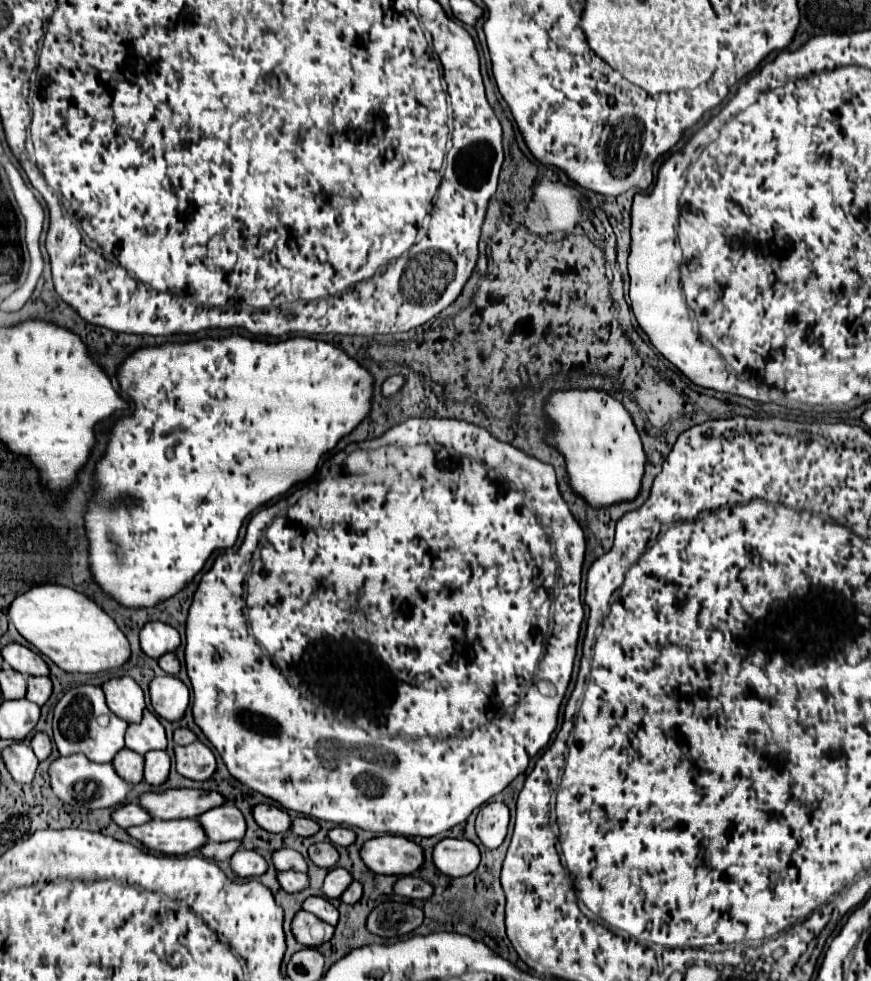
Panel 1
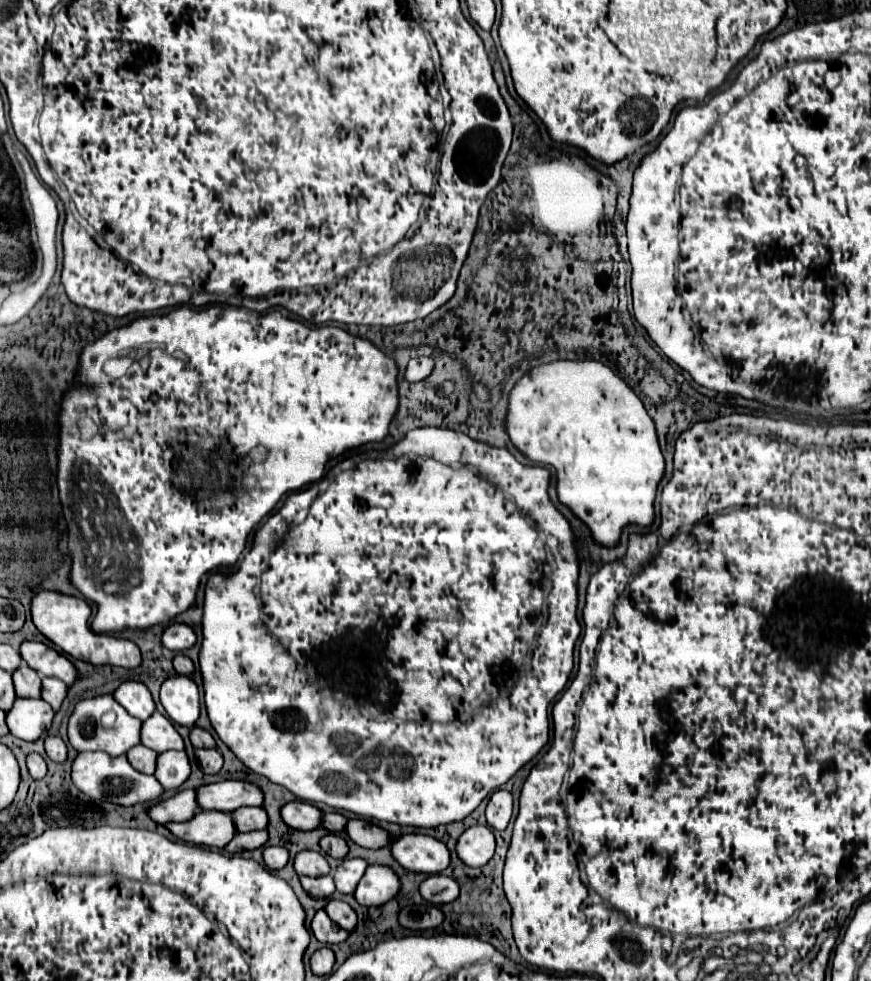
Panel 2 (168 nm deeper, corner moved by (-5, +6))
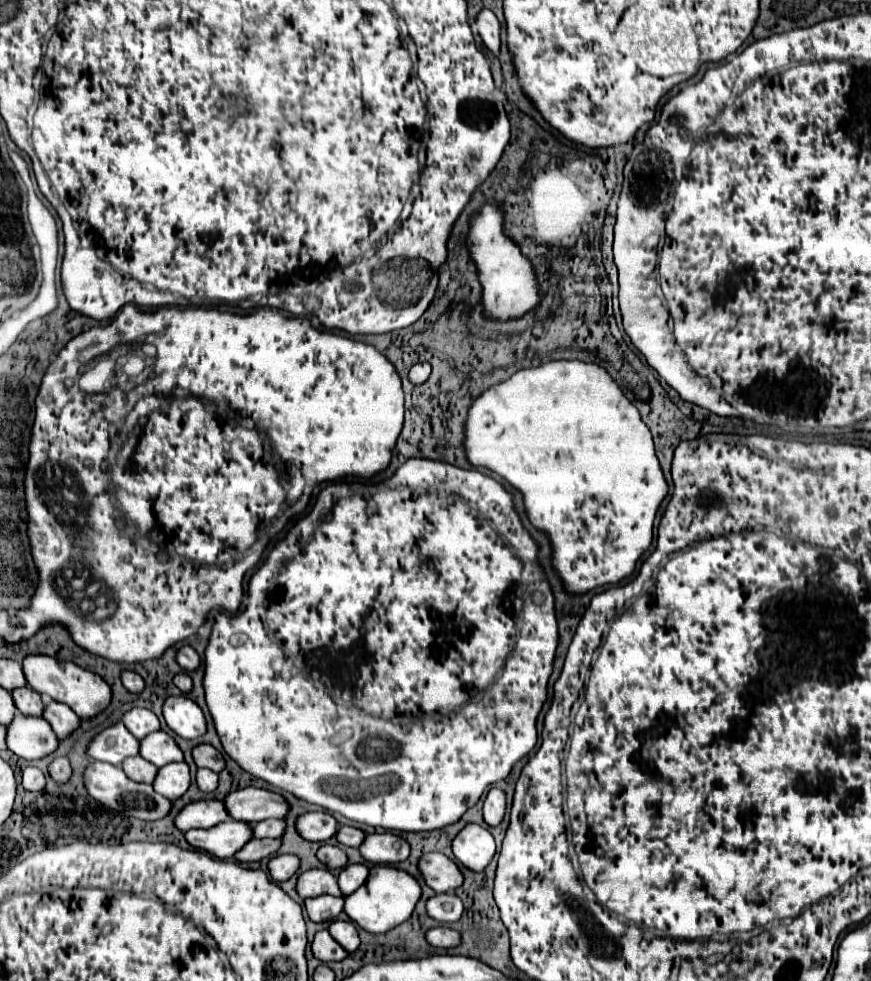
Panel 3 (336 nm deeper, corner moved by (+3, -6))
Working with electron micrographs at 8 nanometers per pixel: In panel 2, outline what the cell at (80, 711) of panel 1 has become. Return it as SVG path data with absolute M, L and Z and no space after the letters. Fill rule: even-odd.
M105 694L105 696L99 696L99 698L91 698L91 700L81 700L77 706L75 706L75 712L71 714L69 718L69 742L71 746L77 750L77 752L85 752L85 750L103 750L111 756L121 756L125 754L129 748L137 746L141 742L139 738L139 732L141 732L141 720L139 718L133 718L119 702L115 702L115 698L111 694ZM113 710L117 714L117 720L113 724L113 728L101 728L99 720L105 712Z

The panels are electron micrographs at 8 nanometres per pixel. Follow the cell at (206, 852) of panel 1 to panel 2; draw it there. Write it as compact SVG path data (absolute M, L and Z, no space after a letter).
M257 830L257 832L247 832L247 834L237 834L227 846L225 850L229 854L239 854L243 850L255 850L255 848L263 848L265 842L269 840L267 830Z

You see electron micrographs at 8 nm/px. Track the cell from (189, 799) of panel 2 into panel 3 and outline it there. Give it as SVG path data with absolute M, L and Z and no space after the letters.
M197 800L183 806L181 812L175 816L173 824L177 830L187 832L191 828L209 828L225 820L229 820L229 816L221 800Z

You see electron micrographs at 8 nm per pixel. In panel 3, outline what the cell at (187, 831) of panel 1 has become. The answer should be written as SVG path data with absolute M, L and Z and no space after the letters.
M227 820L217 826L211 826L207 830L189 830L185 832L185 840L197 848L203 850L219 860L233 858L233 854L243 848L243 844L251 838L251 828L245 822Z

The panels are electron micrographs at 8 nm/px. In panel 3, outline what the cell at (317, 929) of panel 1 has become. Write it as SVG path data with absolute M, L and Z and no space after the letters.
M319 930L313 938L313 944L311 944L311 950L313 950L313 956L323 960L323 962L337 962L337 960L343 960L347 956L347 950L343 946L339 946L331 934L327 930Z

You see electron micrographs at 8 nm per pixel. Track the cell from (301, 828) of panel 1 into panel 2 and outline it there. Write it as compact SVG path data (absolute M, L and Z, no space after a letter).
M333 812L333 814L327 814L323 818L323 826L329 828L331 832L343 832L345 826L347 826L347 818L343 814L339 814L339 812Z

